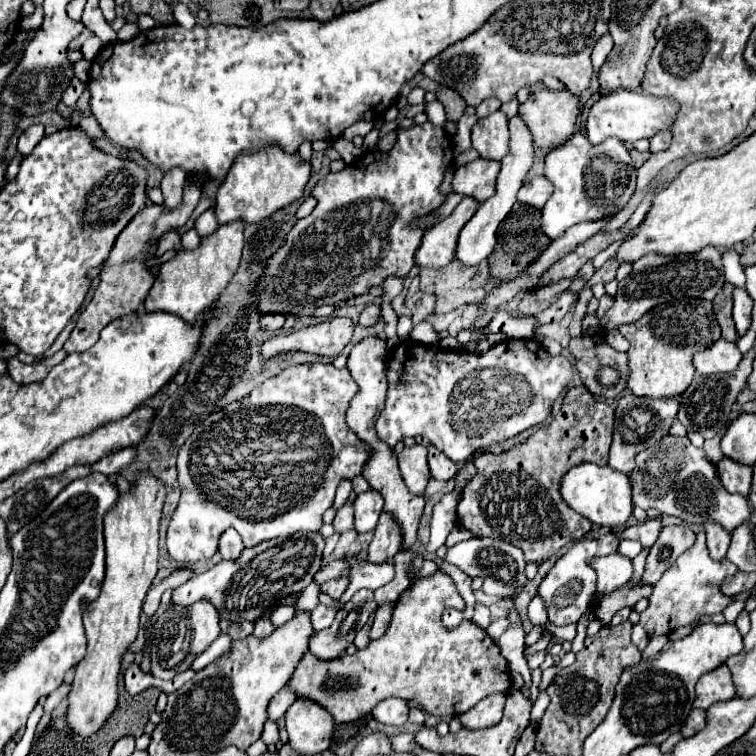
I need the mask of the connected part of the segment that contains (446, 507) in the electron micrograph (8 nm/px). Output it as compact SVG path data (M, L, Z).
M453 489L447 491L441 497L441 501L435 505L430 523L430 540L426 549L428 553L435 553L441 545L445 545L447 535L457 525L457 517L455 517L457 501L459 501L459 493Z

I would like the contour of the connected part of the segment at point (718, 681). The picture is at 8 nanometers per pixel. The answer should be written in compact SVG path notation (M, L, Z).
M721 665L697 681L697 697L693 701L695 707L709 709L717 701L725 701L737 695L733 685L733 677L727 665Z

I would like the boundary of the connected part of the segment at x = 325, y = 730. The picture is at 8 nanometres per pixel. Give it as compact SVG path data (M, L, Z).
M297 699L285 713L289 745L299 755L315 755L329 747L333 717L311 699Z

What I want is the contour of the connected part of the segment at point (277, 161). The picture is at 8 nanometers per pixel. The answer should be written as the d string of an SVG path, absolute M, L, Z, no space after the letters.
M269 147L257 153L241 153L233 163L231 173L227 173L225 181L217 191L215 215L219 225L237 219L245 221L247 225L257 225L265 221L277 209L283 209L303 197L305 185L309 181L309 173L311 173L311 165L301 161L299 153L289 155L279 147Z

